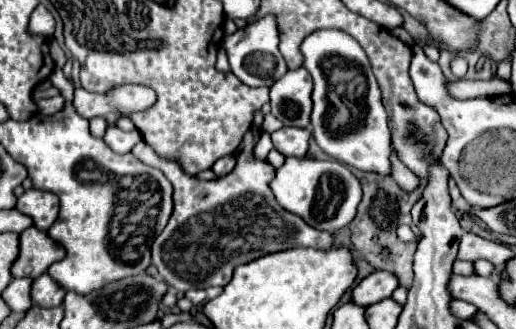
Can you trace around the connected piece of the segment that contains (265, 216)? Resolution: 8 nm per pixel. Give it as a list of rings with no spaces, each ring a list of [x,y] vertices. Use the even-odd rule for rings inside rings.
[[[251,128],[245,134],[237,150],[235,170],[217,180],[199,180],[185,174],[177,162],[159,156],[145,142],[139,142],[133,148],[133,154],[141,162],[163,170],[173,184],[173,214],[165,230],[155,238],[151,252],[159,276],[179,292],[225,286],[231,280],[235,266],[273,252],[301,246],[327,250],[333,244],[331,234],[315,230],[299,216],[283,210],[277,200],[271,198],[273,192],[269,190],[269,182],[271,176],[275,176],[275,168],[253,154],[255,140],[249,136],[259,136],[259,130]]]

